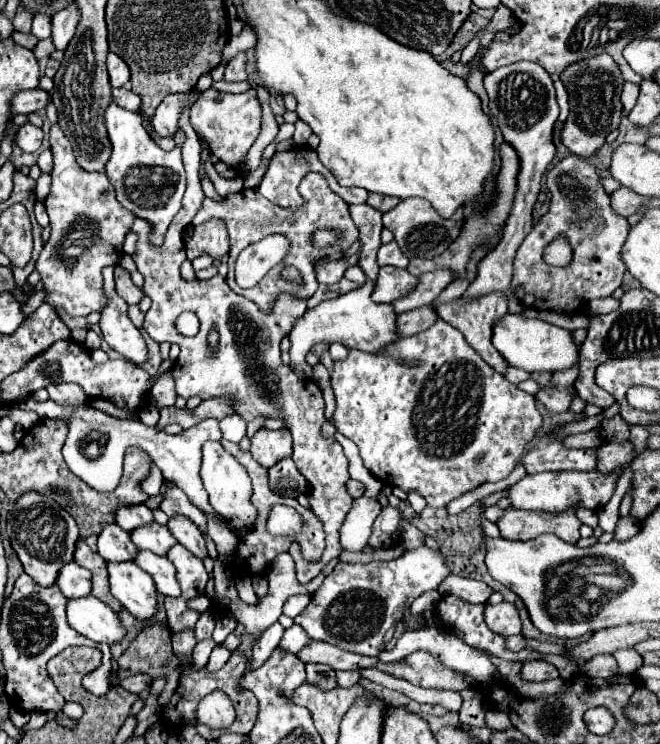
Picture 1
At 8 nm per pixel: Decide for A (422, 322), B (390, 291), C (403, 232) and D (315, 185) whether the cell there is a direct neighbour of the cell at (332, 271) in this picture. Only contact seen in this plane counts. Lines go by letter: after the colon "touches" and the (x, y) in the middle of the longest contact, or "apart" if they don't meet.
A: apart
B: apart
C: apart
D: touches (314, 259)

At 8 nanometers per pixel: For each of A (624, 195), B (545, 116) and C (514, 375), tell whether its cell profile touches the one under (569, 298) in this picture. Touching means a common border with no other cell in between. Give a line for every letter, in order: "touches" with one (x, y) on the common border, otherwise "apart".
A: touches (613, 209)
B: touches (514, 258)
C: apart

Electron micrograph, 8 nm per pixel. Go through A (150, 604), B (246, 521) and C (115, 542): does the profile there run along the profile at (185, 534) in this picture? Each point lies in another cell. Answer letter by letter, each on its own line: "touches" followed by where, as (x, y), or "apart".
A: apart
B: apart
C: apart

